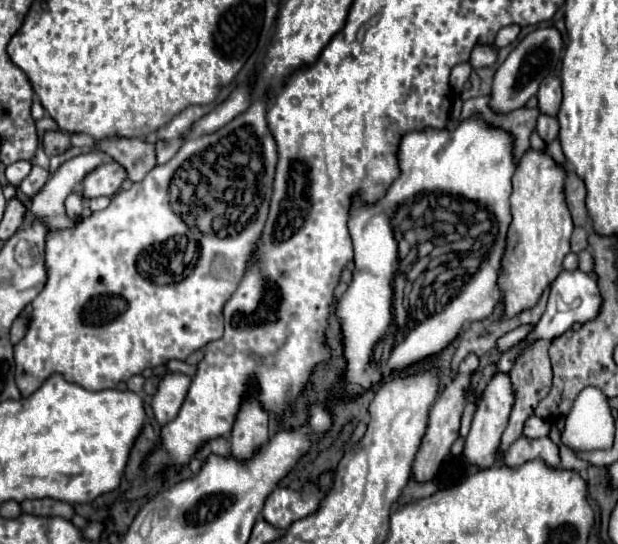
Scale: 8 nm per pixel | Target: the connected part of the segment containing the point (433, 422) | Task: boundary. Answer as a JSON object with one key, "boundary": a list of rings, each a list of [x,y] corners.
{"boundary":[[[468,356],[462,364],[460,364],[460,370],[458,374],[454,376],[454,380],[440,392],[440,396],[436,398],[432,410],[430,410],[430,420],[428,420],[428,430],[422,438],[422,446],[414,458],[414,464],[412,464],[412,480],[414,482],[430,482],[434,480],[442,460],[450,454],[450,448],[454,444],[454,440],[458,438],[458,430],[460,430],[460,418],[462,418],[462,412],[464,412],[464,404],[466,404],[466,394],[470,390],[470,378],[474,374],[474,370],[478,368],[478,358],[476,356]]]}

